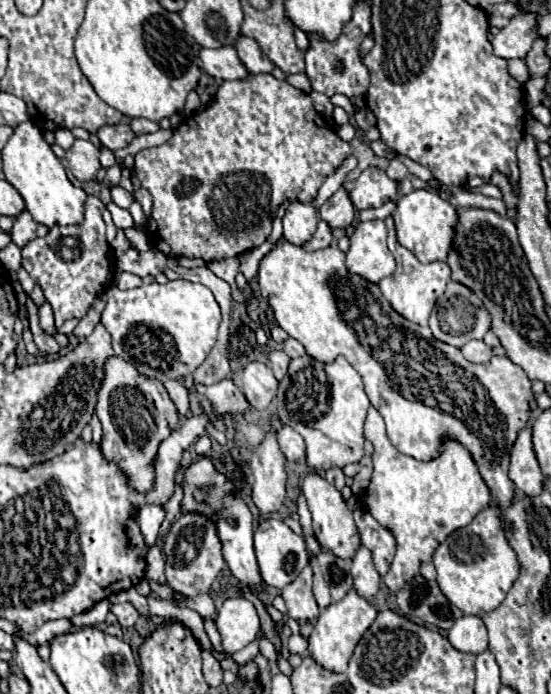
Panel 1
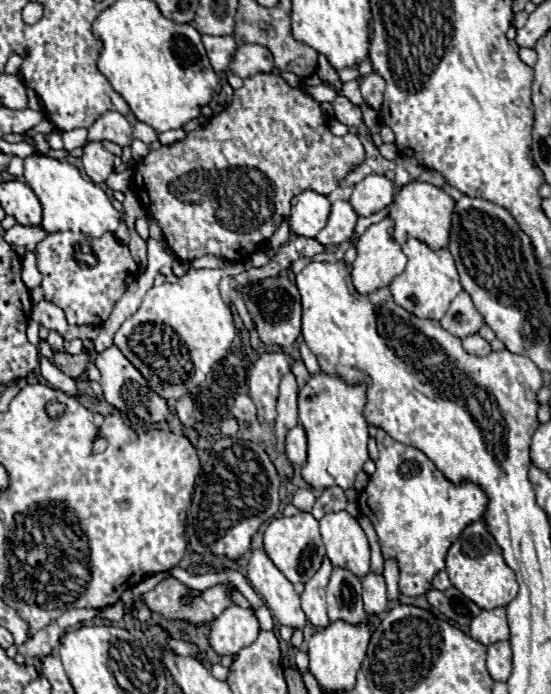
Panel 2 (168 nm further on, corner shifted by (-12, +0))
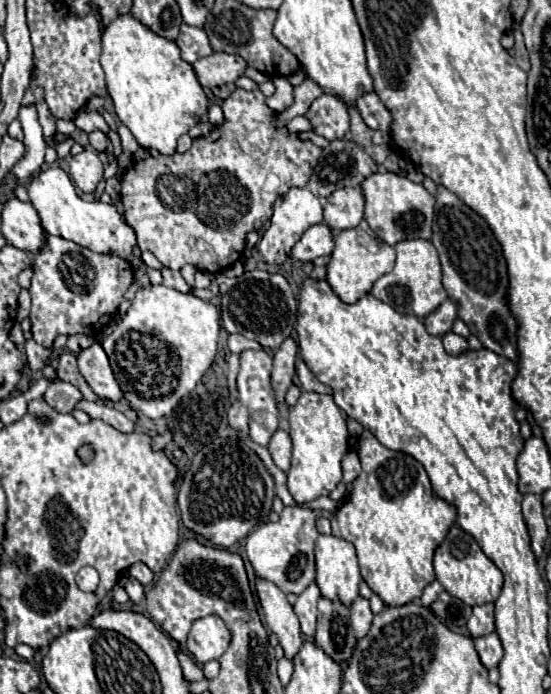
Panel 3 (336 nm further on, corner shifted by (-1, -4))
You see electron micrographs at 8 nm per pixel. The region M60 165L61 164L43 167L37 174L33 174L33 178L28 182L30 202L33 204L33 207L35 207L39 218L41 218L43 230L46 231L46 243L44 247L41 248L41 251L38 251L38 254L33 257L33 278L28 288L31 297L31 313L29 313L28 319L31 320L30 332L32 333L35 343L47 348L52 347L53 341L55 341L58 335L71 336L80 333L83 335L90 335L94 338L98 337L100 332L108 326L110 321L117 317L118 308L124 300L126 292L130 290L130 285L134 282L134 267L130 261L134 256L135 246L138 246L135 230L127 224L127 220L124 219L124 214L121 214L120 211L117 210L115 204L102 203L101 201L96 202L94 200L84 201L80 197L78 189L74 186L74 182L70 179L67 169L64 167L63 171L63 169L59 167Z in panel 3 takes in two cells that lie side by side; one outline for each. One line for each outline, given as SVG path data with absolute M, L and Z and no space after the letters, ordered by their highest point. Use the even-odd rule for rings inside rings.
M45 166L28 182L30 202L35 207L41 226L46 234L59 236L68 241L73 241L94 253L115 255L131 261L134 256L137 237L133 227L127 224L124 214L121 214L115 204L102 203L101 201L84 201L74 182L70 179L67 169L54 166Z
M46 234L46 243L33 257L33 278L28 288L31 297L30 332L38 345L51 348L58 335L71 336L77 333L98 337L100 332L117 317L118 308L134 282L134 267L130 261L115 255L94 253L73 241Z

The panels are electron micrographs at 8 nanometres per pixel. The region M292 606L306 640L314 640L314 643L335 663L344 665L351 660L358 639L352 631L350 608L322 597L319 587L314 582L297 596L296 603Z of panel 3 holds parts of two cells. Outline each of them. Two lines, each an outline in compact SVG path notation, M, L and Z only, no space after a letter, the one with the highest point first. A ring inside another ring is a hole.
M313 582L306 587L305 591L301 592L301 595L297 596L296 603L292 605L306 640L314 640L318 619L318 602L321 596L319 587Z
M321 596L314 643L335 663L344 665L351 660L357 640L352 631L350 608Z

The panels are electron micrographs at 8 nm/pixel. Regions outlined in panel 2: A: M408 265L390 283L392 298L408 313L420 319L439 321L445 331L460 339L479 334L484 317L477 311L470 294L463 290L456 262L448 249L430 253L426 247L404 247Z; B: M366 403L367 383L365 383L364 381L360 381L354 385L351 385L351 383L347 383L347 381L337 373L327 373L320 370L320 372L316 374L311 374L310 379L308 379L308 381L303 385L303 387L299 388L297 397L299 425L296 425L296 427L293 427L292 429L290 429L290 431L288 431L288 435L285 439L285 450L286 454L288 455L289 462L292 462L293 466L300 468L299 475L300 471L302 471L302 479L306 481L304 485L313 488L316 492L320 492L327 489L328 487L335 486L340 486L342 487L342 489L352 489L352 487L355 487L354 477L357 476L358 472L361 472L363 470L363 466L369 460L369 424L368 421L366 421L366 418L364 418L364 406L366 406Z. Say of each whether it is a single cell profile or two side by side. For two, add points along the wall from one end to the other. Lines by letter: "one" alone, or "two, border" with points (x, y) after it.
A: two, border (463, 290), (449, 303), (439, 322)
B: two, border (299, 424), (303, 427), (304, 433), (307, 436), (307, 456), (304, 464), (299, 467)

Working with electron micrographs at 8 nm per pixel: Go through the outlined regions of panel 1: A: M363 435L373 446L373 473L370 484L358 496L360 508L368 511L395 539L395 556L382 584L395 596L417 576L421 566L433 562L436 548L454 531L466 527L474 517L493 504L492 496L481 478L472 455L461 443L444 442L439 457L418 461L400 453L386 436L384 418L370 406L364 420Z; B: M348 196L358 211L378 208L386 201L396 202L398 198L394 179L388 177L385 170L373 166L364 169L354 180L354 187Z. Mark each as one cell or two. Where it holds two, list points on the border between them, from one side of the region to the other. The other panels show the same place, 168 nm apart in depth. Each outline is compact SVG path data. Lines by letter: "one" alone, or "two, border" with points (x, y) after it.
A: one
B: one

